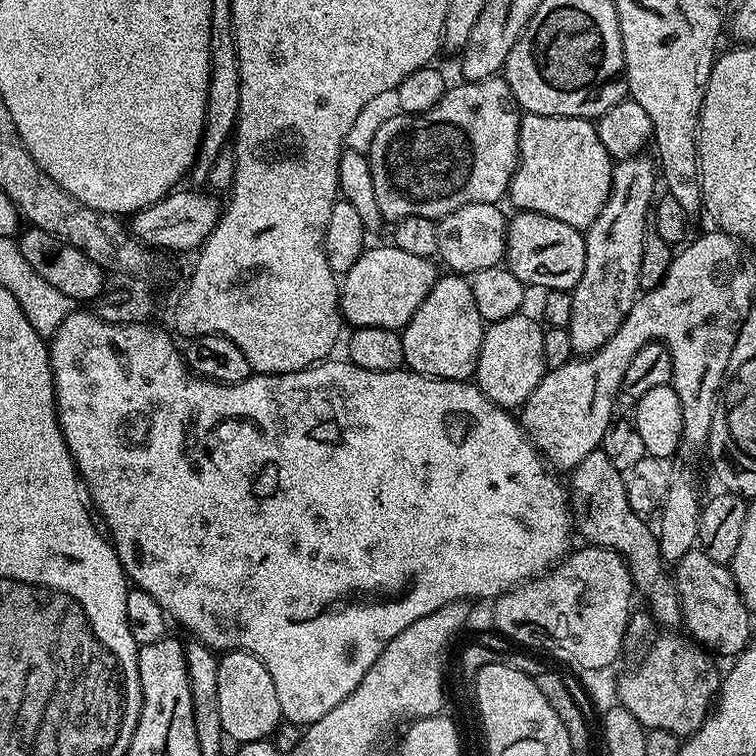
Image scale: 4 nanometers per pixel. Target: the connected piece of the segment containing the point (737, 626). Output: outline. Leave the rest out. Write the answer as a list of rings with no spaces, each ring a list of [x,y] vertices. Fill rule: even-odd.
[[[694,547],[681,560],[675,561],[674,568],[674,583],[684,615],[682,624],[685,629],[688,627],[687,635],[717,657],[739,656],[749,640],[753,639],[753,617],[740,596],[731,567],[714,562],[714,558]],[[712,584],[716,584],[716,592],[712,592]]]

